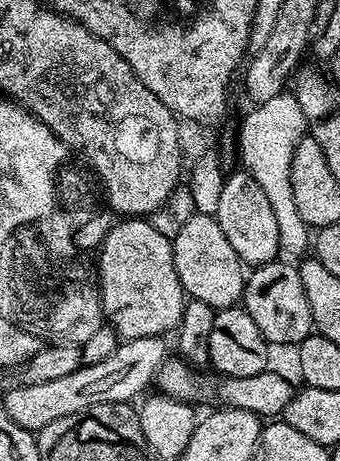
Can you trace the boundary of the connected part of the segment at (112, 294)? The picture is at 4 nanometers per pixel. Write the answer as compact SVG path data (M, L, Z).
M125 218L105 236L101 244L101 253L97 256L95 271L101 290L101 308L105 312L108 327L117 331L122 341L135 338L164 337L165 332L172 333L180 324L185 309L186 295L179 282L179 274L175 274L173 261L173 242L167 235L145 218Z

